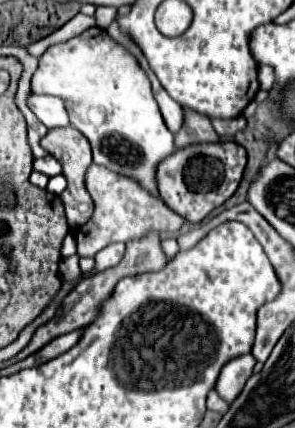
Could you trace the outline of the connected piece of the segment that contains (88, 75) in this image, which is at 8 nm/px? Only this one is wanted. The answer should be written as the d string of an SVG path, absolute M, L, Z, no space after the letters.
M91 27L61 45L51 45L51 49L39 57L39 67L31 79L31 93L61 97L71 125L75 125L91 143L93 161L137 179L157 195L155 167L175 151L173 133L163 123L147 73L123 45L107 35L105 29Z

